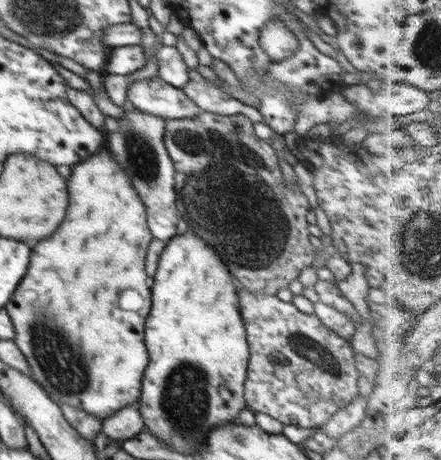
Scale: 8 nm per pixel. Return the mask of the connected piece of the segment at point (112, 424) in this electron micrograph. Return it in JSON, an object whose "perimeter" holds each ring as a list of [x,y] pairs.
{"perimeter":[[[134,402],[102,421],[102,432],[115,441],[125,441],[144,430],[139,403]]]}

